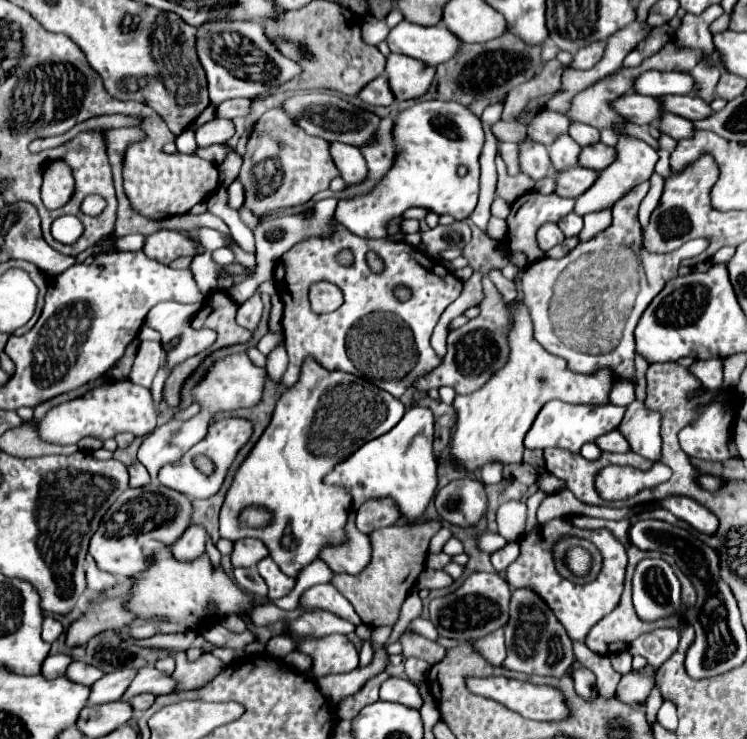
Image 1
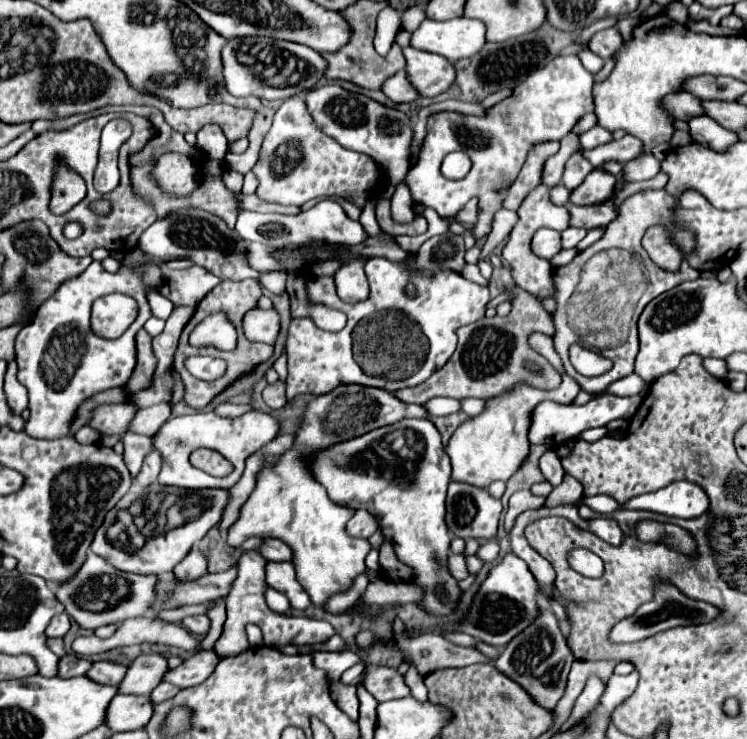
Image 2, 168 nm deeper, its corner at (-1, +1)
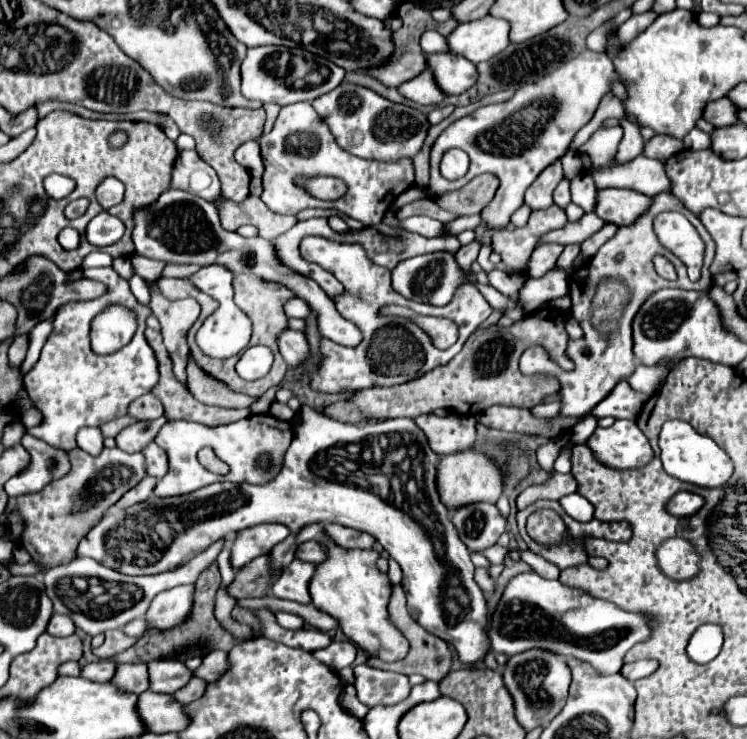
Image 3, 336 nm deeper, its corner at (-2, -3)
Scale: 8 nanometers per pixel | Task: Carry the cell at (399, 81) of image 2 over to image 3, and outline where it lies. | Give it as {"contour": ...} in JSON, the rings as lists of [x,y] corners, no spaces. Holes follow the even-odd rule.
{"contour":[[[426,68],[426,72],[420,72],[418,78],[408,80],[406,84],[400,84],[398,92],[404,98],[408,98],[408,100],[412,100],[416,104],[432,104],[432,106],[436,106],[436,104],[440,104],[444,100],[444,94],[436,86],[434,76],[428,72],[428,68]]]}

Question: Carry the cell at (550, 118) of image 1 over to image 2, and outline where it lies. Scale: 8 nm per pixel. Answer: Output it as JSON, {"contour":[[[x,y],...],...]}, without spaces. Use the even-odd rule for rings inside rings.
{"contour":[[[549,142],[549,144],[537,144],[537,148],[533,148],[533,152],[529,152],[527,162],[521,168],[513,188],[509,188],[509,196],[505,198],[505,208],[517,210],[521,206],[521,202],[525,200],[525,196],[541,184],[543,164],[557,150],[559,150],[559,144],[557,142]]]}

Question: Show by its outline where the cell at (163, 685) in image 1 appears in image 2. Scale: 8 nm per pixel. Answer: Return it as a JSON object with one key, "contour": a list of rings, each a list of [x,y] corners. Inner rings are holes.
{"contour":[[[201,650],[193,656],[189,656],[181,666],[169,670],[165,674],[165,682],[171,682],[179,688],[191,688],[207,680],[209,674],[213,674],[215,666],[219,664],[219,656],[215,650]]]}

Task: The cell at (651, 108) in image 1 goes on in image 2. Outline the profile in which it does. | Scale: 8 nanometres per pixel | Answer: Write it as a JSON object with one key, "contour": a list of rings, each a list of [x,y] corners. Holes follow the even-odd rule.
{"contour":[[[679,92],[677,96],[669,96],[669,110],[677,116],[677,120],[691,120],[705,114],[703,102],[691,92]]]}

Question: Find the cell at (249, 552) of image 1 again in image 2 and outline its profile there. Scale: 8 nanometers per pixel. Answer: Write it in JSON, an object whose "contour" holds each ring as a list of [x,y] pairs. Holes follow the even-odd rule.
{"contour":[[[269,538],[269,540],[263,544],[261,552],[265,552],[265,556],[269,556],[269,560],[273,560],[273,562],[291,560],[291,558],[293,558],[293,550],[291,550],[283,540],[273,540],[273,538]]]}

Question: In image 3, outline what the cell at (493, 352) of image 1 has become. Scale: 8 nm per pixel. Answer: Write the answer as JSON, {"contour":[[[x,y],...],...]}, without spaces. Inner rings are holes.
{"contour":[[[544,306],[542,310],[526,314],[526,318],[514,322],[510,328],[500,328],[500,326],[478,328],[476,332],[470,334],[462,352],[454,356],[446,366],[442,366],[442,370],[428,372],[422,378],[392,388],[368,388],[364,392],[354,394],[350,402],[338,402],[328,406],[324,414],[342,422],[358,424],[364,420],[386,420],[400,416],[416,418],[420,414],[428,414],[438,408],[450,408],[458,414],[478,414],[494,404],[534,408],[536,404],[542,402],[544,396],[558,392],[560,386],[558,382],[548,386],[548,382],[530,380],[530,376],[520,374],[518,358],[522,356],[524,350],[532,346],[542,346],[562,370],[574,368],[572,360],[568,360],[568,356],[564,354],[568,344],[564,322],[566,322],[564,312]]]}

